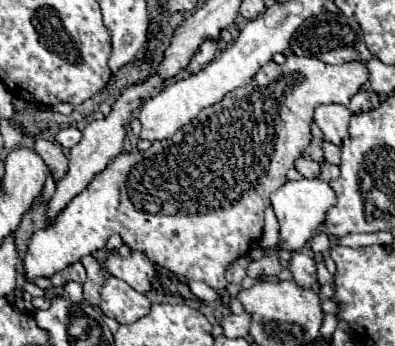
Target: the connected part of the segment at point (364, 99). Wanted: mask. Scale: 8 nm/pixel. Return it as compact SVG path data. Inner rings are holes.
M358 91L352 99L350 99L350 105L348 109L352 113L362 113L362 111L370 111L378 105L378 97L374 91Z

